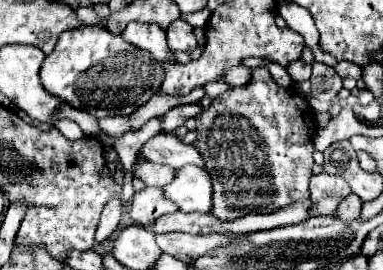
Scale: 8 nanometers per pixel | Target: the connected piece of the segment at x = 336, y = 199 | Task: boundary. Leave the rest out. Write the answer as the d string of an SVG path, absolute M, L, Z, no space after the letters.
M312 175L310 179L310 199L314 201L310 207L312 217L328 217L336 215L336 209L344 197L348 197L350 185L338 175Z

